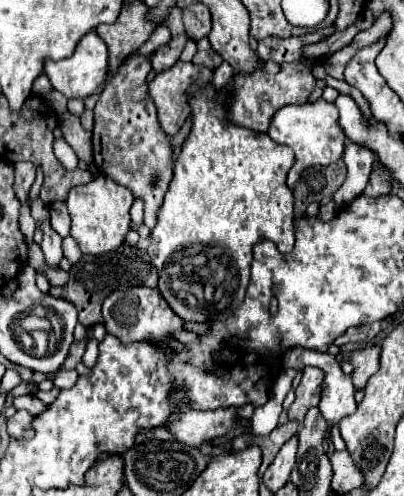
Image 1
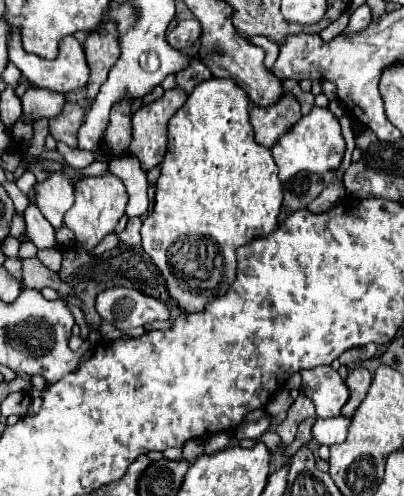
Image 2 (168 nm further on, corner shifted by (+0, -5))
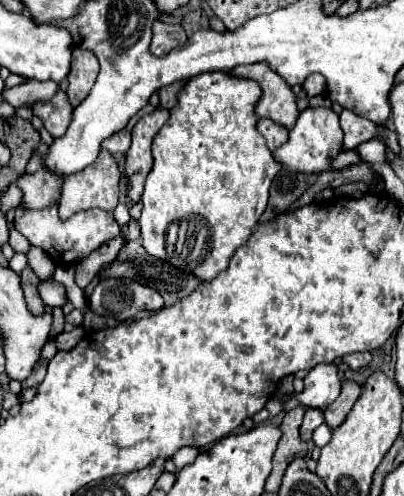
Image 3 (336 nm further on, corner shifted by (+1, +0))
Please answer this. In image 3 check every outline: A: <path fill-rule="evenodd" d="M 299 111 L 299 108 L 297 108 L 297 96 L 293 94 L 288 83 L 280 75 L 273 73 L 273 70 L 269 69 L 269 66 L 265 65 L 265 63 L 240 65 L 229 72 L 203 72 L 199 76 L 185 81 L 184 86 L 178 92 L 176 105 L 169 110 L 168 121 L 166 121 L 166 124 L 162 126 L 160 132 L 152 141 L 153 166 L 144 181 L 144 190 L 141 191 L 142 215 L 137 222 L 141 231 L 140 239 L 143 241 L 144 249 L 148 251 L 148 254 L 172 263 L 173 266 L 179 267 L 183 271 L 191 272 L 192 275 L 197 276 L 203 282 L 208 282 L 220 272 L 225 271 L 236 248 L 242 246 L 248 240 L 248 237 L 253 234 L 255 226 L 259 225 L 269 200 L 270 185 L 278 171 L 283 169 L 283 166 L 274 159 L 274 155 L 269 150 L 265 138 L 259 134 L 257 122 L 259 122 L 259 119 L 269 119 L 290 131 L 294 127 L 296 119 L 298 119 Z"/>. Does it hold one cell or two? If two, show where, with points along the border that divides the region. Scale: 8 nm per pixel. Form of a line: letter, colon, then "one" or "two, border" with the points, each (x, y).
A: two, border (228, 72), (240, 77), (250, 77), (259, 86), (261, 93), (254, 110), (259, 118)

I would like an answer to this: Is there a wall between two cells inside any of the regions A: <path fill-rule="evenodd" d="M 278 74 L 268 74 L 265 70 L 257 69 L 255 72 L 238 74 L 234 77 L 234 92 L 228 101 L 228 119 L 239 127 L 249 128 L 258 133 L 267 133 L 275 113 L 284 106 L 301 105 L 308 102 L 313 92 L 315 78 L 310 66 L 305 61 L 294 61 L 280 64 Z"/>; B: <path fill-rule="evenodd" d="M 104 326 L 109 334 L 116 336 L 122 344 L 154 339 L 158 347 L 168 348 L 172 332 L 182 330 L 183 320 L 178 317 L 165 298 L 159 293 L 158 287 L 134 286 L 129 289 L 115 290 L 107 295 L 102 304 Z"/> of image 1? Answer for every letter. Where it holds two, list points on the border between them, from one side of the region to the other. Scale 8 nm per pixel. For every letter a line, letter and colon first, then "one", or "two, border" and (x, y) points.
A: one
B: one

